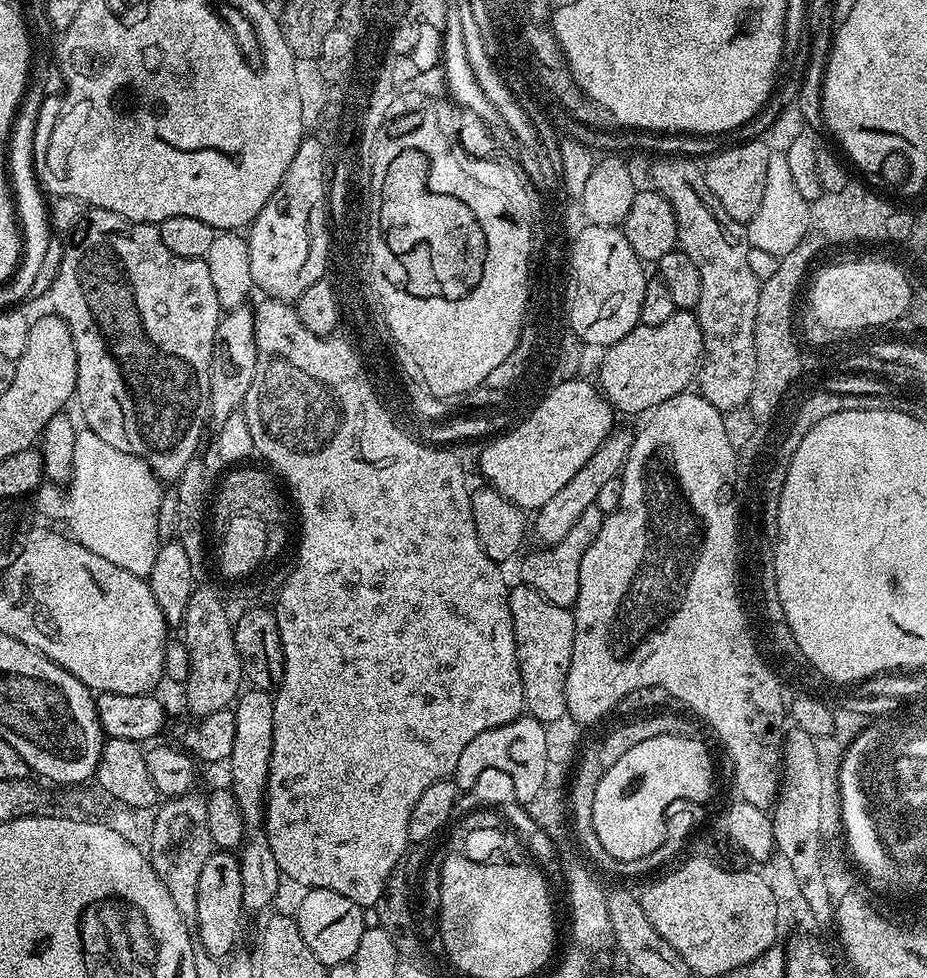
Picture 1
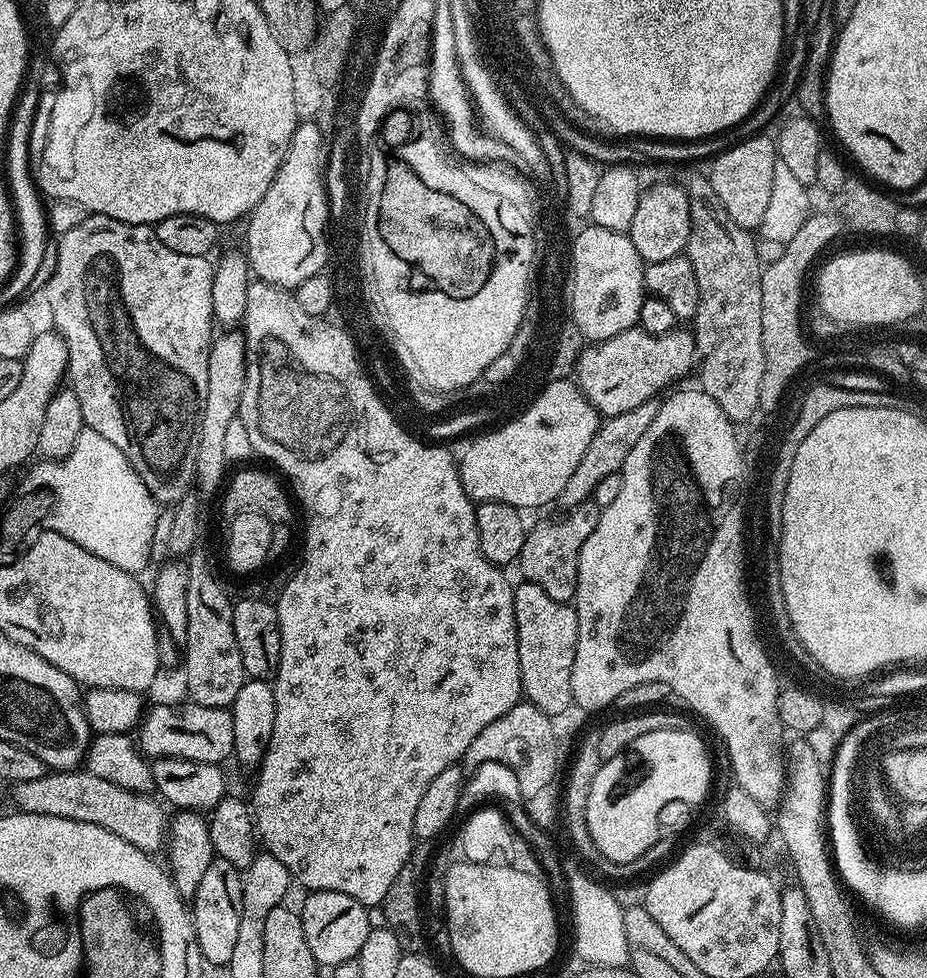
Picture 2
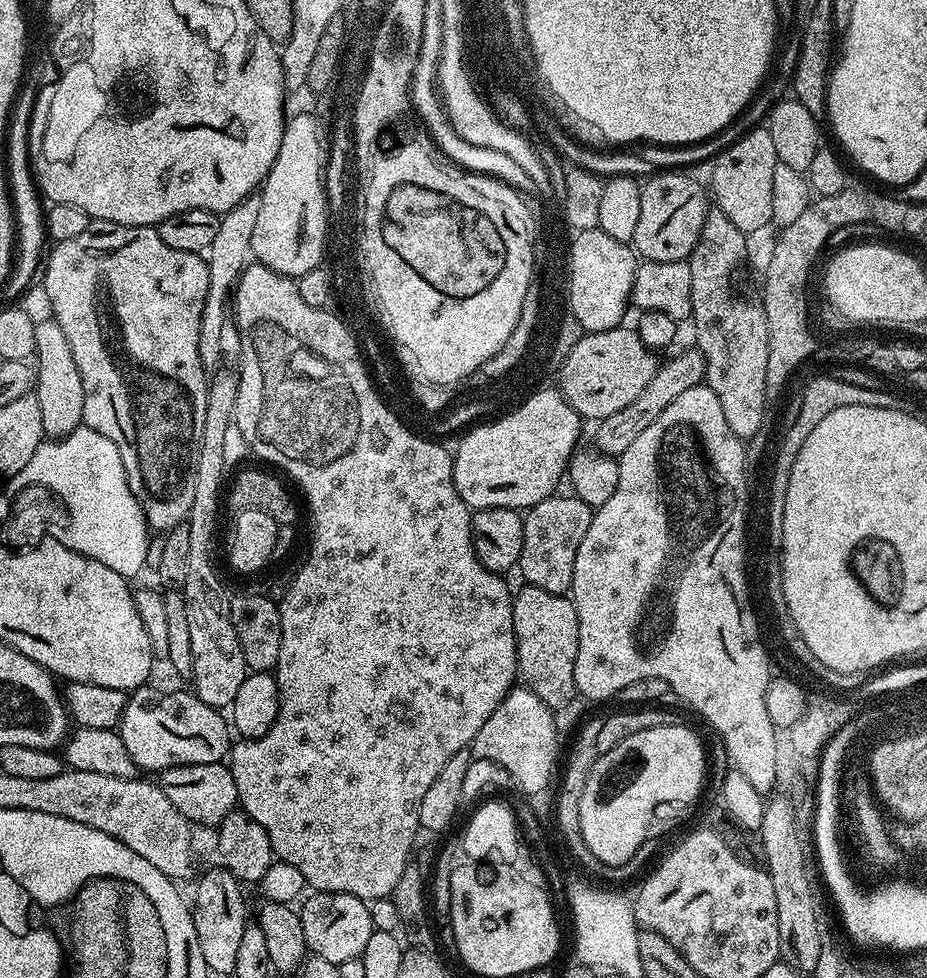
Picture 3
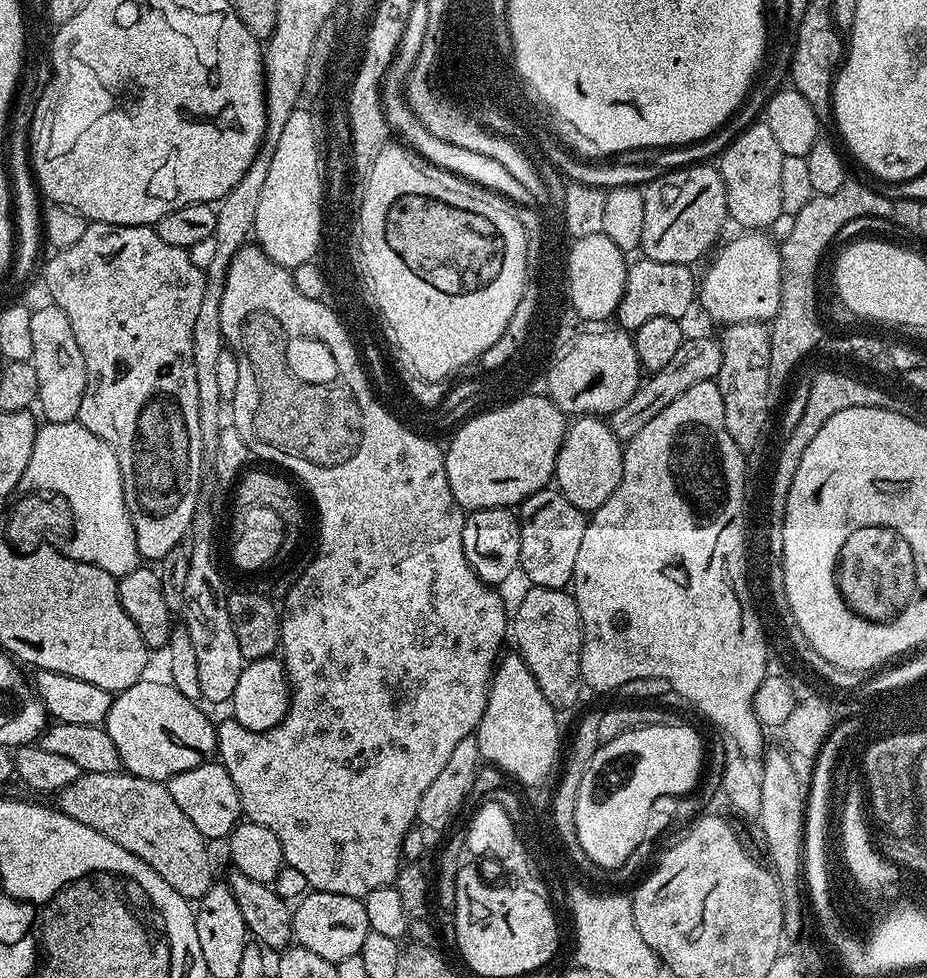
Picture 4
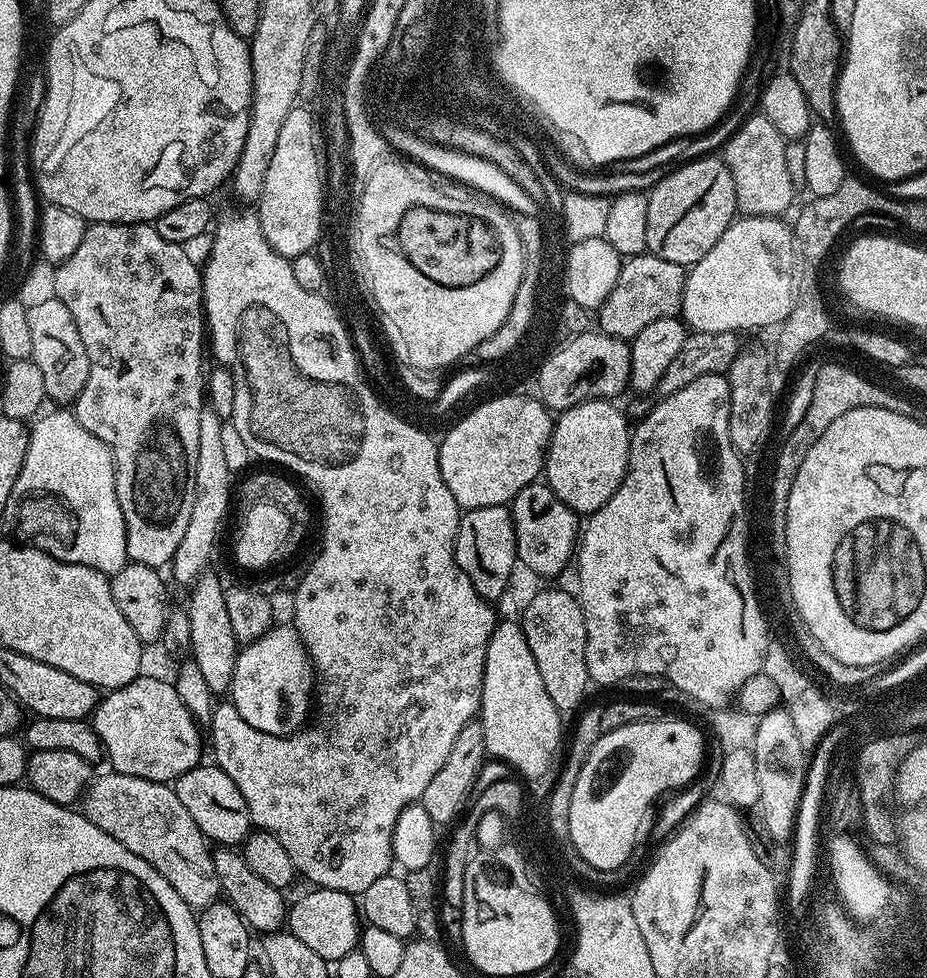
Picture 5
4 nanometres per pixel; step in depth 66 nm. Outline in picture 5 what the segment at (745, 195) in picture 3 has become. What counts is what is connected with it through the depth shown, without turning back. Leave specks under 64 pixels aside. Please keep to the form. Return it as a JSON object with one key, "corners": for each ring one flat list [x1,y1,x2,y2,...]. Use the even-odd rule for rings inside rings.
{"corners":[[753,114,722,149,724,165,734,174,734,194,736,207,745,216,783,217,784,211,792,204,796,196,797,181,792,179,786,166,786,138,762,114]]}

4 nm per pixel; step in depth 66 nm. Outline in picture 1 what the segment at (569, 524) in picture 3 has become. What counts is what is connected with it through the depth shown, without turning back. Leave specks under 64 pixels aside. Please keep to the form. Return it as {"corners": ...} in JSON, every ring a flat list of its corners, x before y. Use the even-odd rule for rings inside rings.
{"corners":[[595,506,582,510,582,518,574,522,574,530,562,538,562,542,537,547,537,552,532,552,520,564,520,577,523,583,530,585,542,598,554,602,554,606,572,608,578,598,578,570,582,562,582,554,590,550,596,532,602,530,605,513]]}

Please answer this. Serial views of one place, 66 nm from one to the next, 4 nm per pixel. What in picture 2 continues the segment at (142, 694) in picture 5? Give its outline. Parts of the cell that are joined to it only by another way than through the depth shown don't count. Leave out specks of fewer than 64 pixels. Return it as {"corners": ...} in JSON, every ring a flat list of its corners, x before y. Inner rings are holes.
{"corners":[[191,702,183,703,160,704,157,708,147,709,146,715,138,724,140,751,148,758,169,756,186,758,190,762,223,765,224,759,231,757,236,751,234,718,231,711,226,708,198,706]]}

